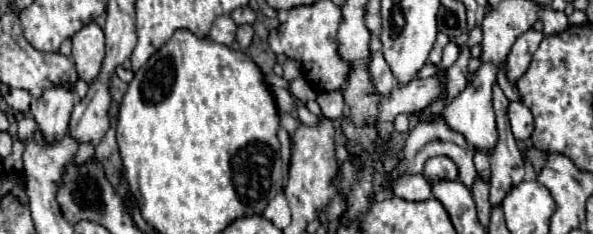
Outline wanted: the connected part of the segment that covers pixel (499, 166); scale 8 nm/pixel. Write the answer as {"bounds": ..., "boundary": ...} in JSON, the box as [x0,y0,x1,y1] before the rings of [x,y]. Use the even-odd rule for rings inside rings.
{"bounds":[489,85,523,207],"boundary":[[[493,85],[493,109],[497,117],[497,131],[499,131],[499,143],[495,147],[495,153],[491,157],[491,189],[489,189],[489,201],[491,207],[499,207],[505,195],[523,181],[523,157],[521,151],[515,145],[515,137],[509,127],[507,119],[507,105],[509,99],[503,95],[501,87]]]}

